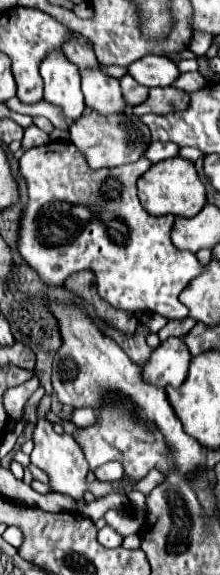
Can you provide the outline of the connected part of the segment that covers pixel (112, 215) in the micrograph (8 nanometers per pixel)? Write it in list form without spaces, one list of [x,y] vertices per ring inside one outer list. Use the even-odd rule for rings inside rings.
[[[49,142],[45,146],[27,148],[19,160],[19,172],[27,184],[29,202],[21,214],[17,238],[17,250],[27,266],[35,268],[47,286],[63,286],[71,274],[91,270],[97,278],[97,294],[117,310],[133,314],[151,312],[165,318],[189,316],[187,308],[179,302],[179,294],[203,272],[203,266],[193,252],[181,252],[171,244],[169,234],[175,216],[151,216],[141,206],[135,182],[149,166],[151,164],[141,158],[125,166],[93,170],[71,142]]]

